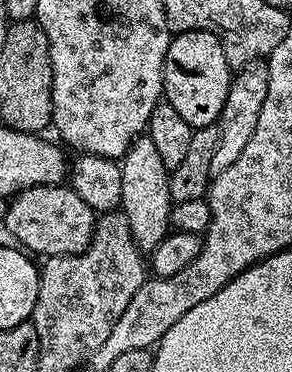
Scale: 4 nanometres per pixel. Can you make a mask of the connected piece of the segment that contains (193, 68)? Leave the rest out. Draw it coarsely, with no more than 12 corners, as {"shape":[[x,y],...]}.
{"shape":[[173,37],[163,97],[216,124],[234,77],[220,37]]}

